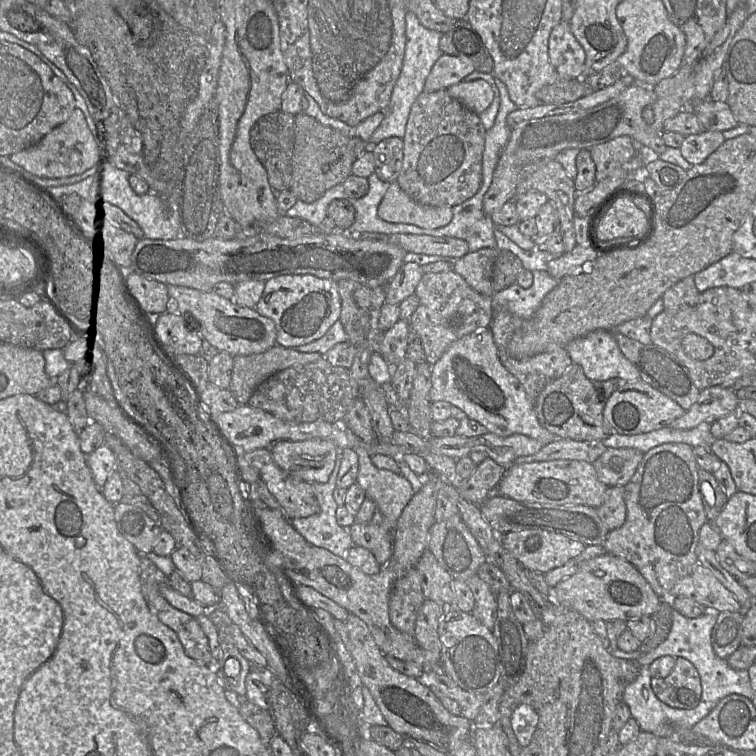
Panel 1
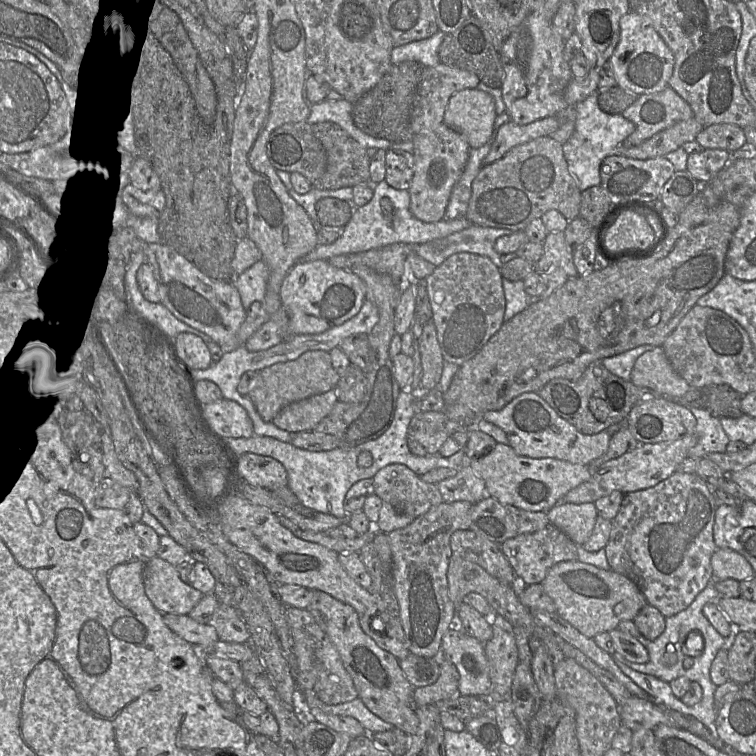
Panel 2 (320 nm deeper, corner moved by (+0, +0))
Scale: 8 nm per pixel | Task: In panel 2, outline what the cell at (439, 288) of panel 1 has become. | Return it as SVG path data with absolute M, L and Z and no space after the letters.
M460 252L426 277L432 321L444 361L461 366L473 358L504 323L506 300L499 268L485 256Z

